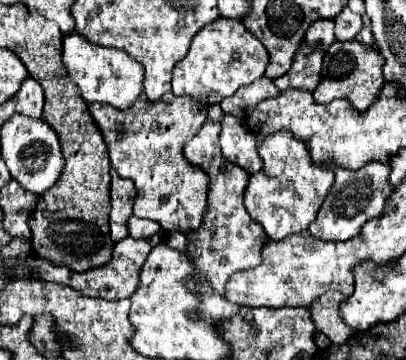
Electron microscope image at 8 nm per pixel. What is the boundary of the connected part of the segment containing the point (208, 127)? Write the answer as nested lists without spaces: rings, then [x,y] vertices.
[[[206,119],[200,131],[190,141],[184,143],[184,157],[188,159],[188,163],[202,167],[212,181],[210,197],[208,197],[210,211],[204,215],[202,227],[194,233],[188,233],[190,239],[188,257],[194,261],[196,269],[208,277],[210,285],[218,293],[222,293],[226,281],[234,275],[234,271],[242,271],[258,265],[260,251],[264,247],[264,237],[266,237],[264,229],[256,221],[252,221],[252,217],[246,213],[244,207],[242,195],[250,175],[242,167],[226,161],[226,157],[220,153],[220,143],[218,143],[220,131],[222,127],[218,121]]]

